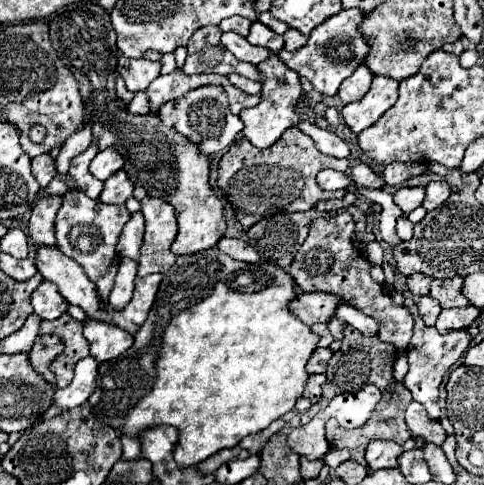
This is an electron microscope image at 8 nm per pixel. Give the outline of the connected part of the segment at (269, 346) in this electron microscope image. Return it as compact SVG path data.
M211 248L211 250L203 250L199 254L189 254L189 256L177 258L177 262L163 274L157 300L155 300L149 316L147 316L147 320L143 322L143 326L135 332L133 346L127 352L123 352L119 358L99 364L95 392L89 398L89 404L93 408L93 416L99 422L115 428L117 432L121 432L123 436L129 436L129 438L139 438L143 432L147 432L155 426L173 426L173 428L177 428L179 440L173 448L173 458L175 458L179 468L197 466L199 462L203 462L211 454L215 454L223 448L233 448L233 446L239 444L241 438L267 428L273 420L277 420L277 418L285 416L289 410L293 410L297 398L301 398L305 382L307 382L305 364L307 364L309 356L313 354L313 350L317 348L317 342L319 342L319 338L311 332L311 328L301 324L301 320L297 320L287 308L289 300L297 296L295 290L293 290L293 284L295 282L289 278L289 274L283 268L275 266L275 264L269 264L269 262L263 262L263 264L237 262L237 260L225 256L223 252L219 252L219 248Z

